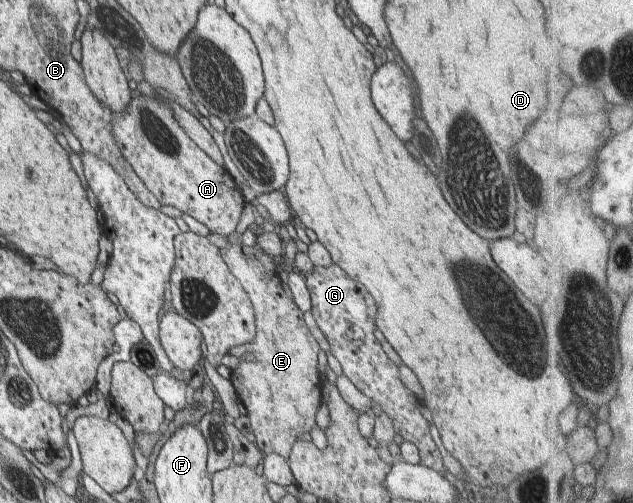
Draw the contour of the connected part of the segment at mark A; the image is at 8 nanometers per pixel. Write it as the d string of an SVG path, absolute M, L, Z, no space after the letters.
M134 94L130 103L118 113L112 113L112 135L117 148L131 165L135 174L147 190L163 205L170 204L173 208L189 214L191 218L199 220L211 232L227 237L235 232L241 212L245 206L245 199L241 189L225 167L218 165L197 143L181 128L174 117L173 109L163 99Z

